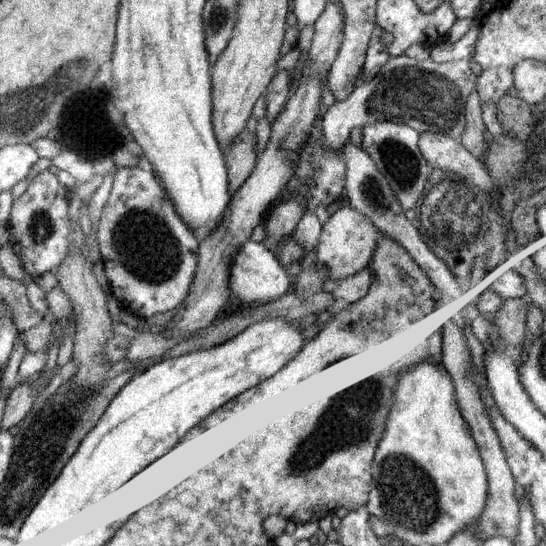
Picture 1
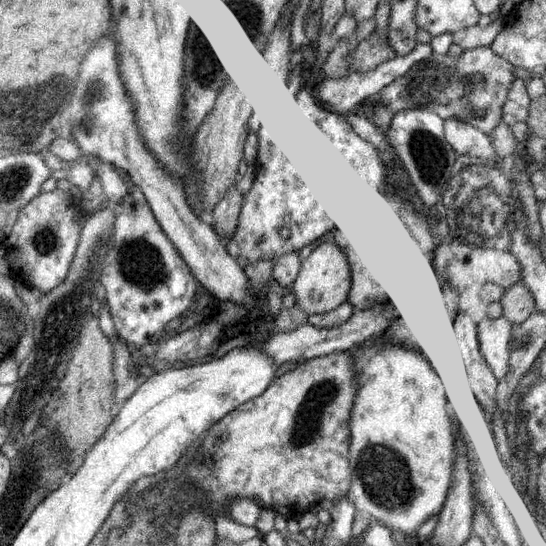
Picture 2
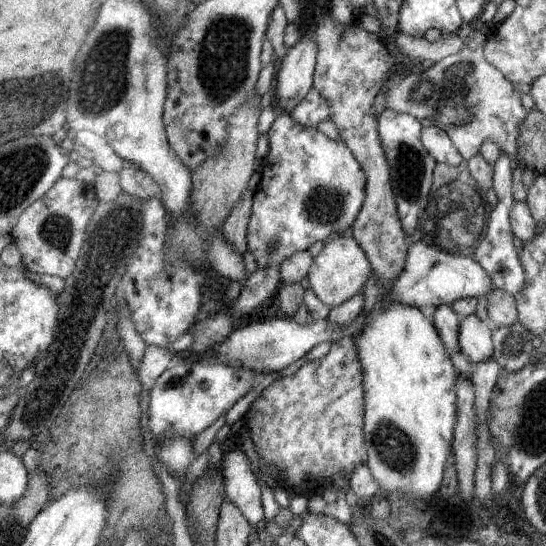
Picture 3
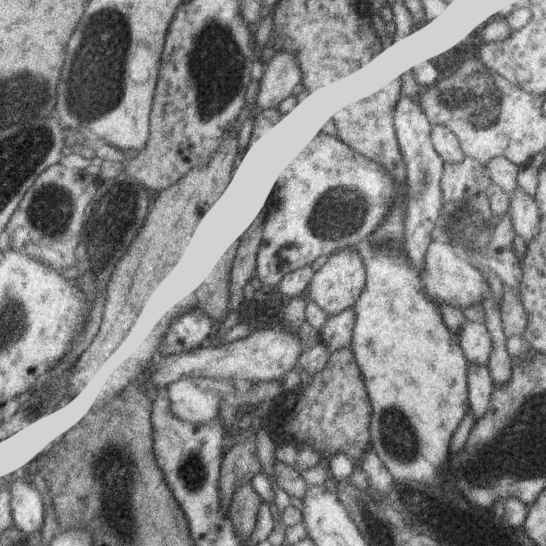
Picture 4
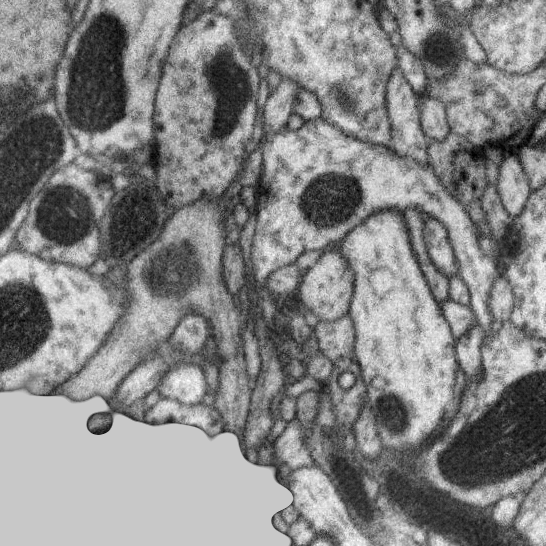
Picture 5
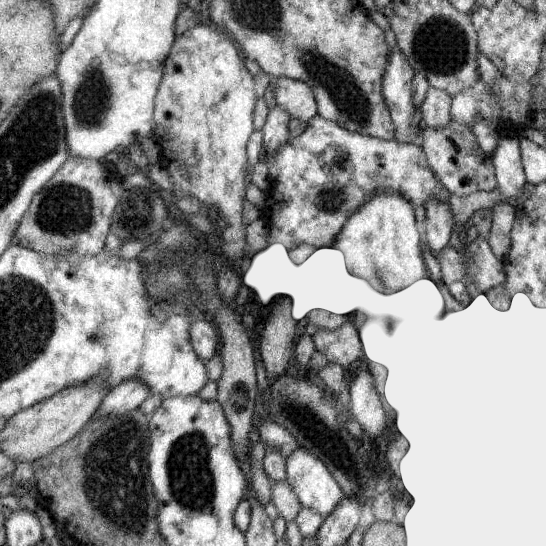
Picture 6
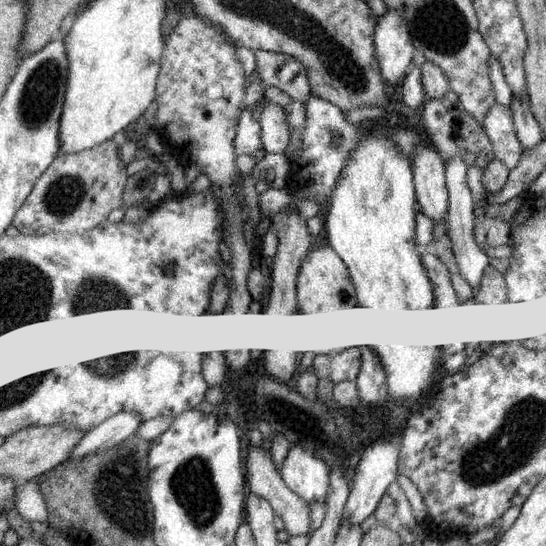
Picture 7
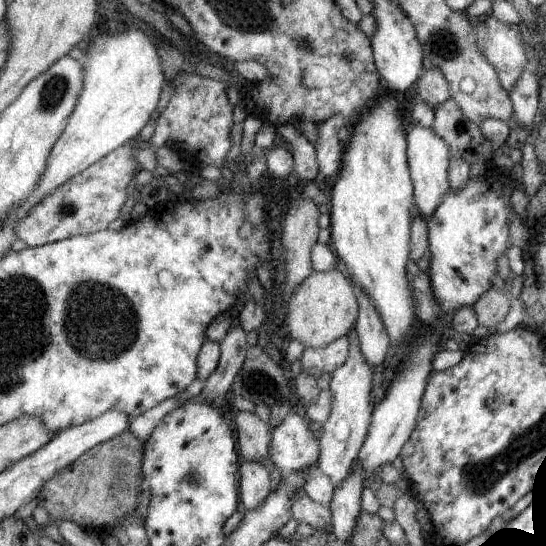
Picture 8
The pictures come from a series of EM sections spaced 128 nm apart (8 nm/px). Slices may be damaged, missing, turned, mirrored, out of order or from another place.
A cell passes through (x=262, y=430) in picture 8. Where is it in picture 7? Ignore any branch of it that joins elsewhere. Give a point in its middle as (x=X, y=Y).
(x=264, y=481)

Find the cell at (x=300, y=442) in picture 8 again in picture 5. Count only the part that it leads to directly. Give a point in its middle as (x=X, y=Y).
(x=311, y=490)

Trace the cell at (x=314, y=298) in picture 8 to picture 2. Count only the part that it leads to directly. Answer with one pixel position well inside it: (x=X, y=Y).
(x=324, y=282)

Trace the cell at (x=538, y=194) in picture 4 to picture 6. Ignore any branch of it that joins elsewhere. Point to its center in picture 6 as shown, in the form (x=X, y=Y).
(x=537, y=163)

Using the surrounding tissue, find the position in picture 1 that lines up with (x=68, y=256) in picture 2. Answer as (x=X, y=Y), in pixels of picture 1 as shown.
(x=69, y=240)

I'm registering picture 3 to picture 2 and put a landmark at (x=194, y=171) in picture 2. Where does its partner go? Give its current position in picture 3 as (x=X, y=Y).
(x=206, y=163)

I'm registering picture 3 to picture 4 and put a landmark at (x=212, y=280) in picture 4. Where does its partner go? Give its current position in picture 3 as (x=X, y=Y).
(x=202, y=270)

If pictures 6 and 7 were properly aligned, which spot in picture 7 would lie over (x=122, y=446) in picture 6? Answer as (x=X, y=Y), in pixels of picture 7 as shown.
(x=124, y=461)

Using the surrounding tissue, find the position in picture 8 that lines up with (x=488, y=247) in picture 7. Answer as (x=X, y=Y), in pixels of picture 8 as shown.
(x=490, y=261)

